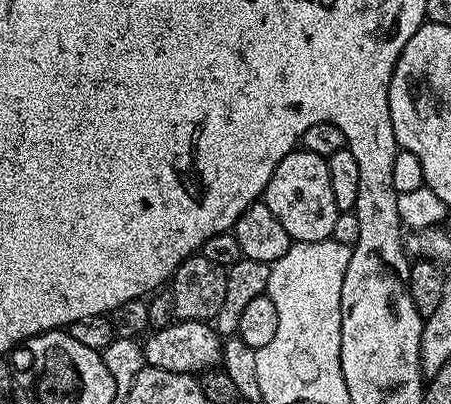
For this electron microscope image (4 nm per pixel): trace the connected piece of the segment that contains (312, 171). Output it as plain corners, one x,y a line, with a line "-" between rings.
302,148
292,150
277,168
273,168
273,176
269,176
261,201
273,216
277,216
277,220
281,220
292,242
320,242
330,238
334,221
341,213
333,200
333,187
329,185
327,160
317,156
317,152

